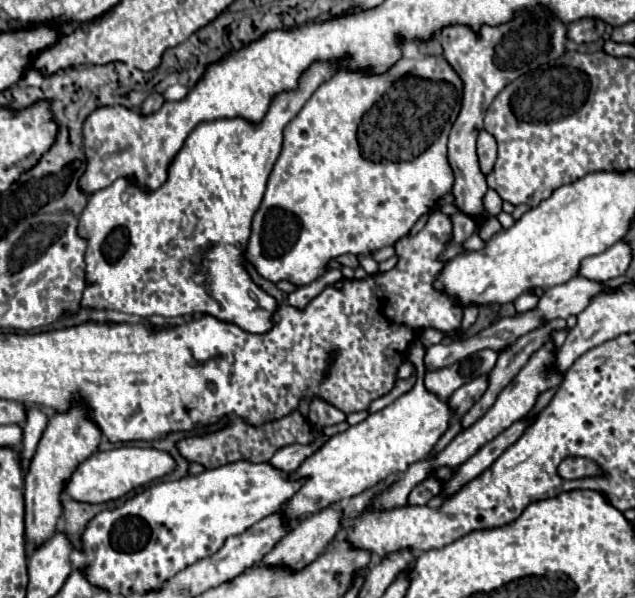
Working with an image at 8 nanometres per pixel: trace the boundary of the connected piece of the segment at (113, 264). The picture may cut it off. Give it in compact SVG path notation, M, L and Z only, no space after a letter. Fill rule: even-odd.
M335 63L311 65L303 73L299 89L277 95L259 125L247 123L239 117L197 125L169 165L167 181L157 191L145 193L137 185L131 185L131 181L117 179L113 185L93 193L79 217L77 227L79 235L87 241L87 287L83 291L81 307L93 311L123 311L139 317L183 317L209 313L221 321L235 323L249 333L267 333L271 329L271 315L277 301L251 281L243 251L239 251L237 245L245 247L249 241L253 215L261 205L265 183L281 151L283 127L301 111L311 93L335 73ZM197 273L201 273L201 281L195 279Z

